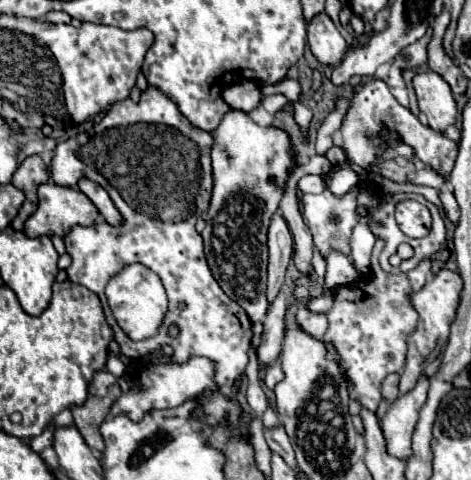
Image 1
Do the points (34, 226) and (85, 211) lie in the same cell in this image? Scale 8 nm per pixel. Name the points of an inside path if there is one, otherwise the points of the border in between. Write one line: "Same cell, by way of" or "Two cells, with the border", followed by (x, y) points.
Same cell, by way of (51, 221)

